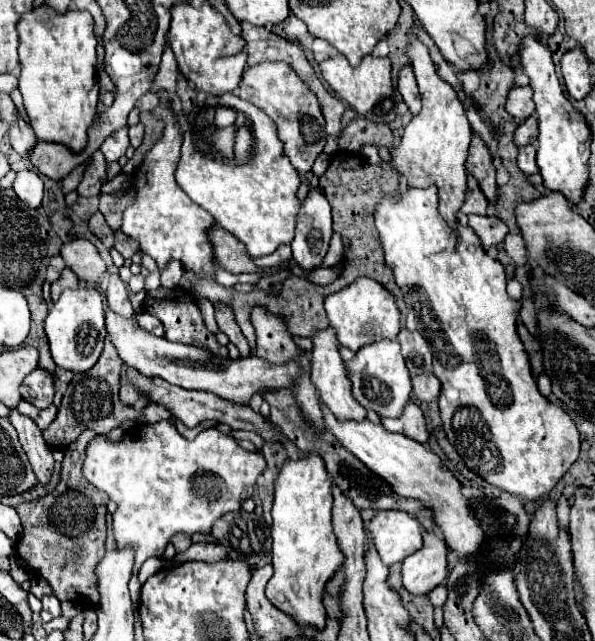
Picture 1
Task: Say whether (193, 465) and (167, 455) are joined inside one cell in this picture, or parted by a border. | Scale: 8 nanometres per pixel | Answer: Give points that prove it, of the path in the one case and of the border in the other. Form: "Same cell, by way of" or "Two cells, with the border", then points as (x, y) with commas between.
Same cell, by way of (180, 459)

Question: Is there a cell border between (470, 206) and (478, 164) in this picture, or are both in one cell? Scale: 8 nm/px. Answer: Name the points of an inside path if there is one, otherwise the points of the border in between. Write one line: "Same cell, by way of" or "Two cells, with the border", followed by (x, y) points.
Two cells, with the border (468, 175), (473, 175), (479, 181), (479, 186), (481, 187), (483, 194), (485, 194), (485, 196), (487, 197), (487, 200), (490, 204), (490, 208)

